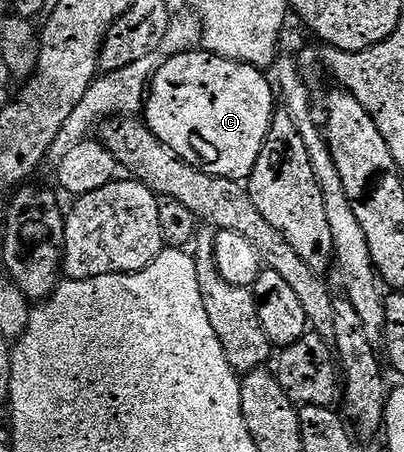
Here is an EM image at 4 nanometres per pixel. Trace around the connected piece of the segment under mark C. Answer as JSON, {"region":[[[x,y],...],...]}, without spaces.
{"region":[[[187,50],[180,54],[168,58],[154,72],[154,78],[150,81],[148,95],[144,105],[144,123],[157,140],[164,142],[164,146],[168,146],[179,156],[186,164],[191,164],[196,170],[200,170],[209,176],[219,176],[220,178],[228,178],[229,180],[237,180],[239,182],[249,181],[252,170],[256,166],[256,158],[260,158],[260,150],[264,146],[266,136],[270,133],[270,124],[274,121],[274,113],[276,111],[276,88],[268,79],[267,73],[260,68],[254,68],[250,64],[241,64],[235,60],[228,58],[220,58],[213,56],[211,52],[205,50]]]}

